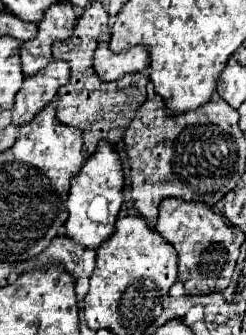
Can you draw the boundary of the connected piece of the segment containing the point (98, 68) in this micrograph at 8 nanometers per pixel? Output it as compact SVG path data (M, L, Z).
M99 42L97 50L95 50L93 66L95 66L95 72L99 74L99 78L103 78L105 82L113 82L113 80L123 78L123 74L127 74L127 72L145 72L147 74L149 54L143 44L137 44L131 50L115 54L109 50L107 42Z

